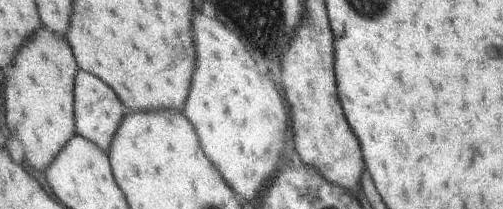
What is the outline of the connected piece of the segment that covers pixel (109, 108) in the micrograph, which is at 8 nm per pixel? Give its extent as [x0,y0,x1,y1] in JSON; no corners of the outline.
[74,70,128,151]

